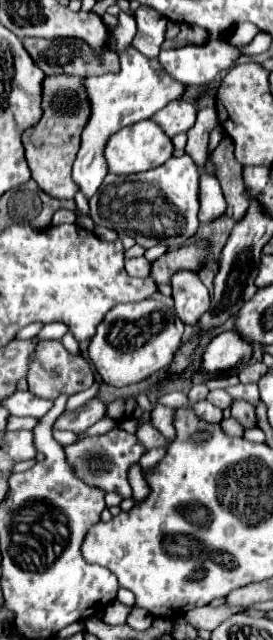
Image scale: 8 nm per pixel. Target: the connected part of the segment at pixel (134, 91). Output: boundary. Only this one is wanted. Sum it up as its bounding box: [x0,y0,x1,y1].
[72,46,184,198]

